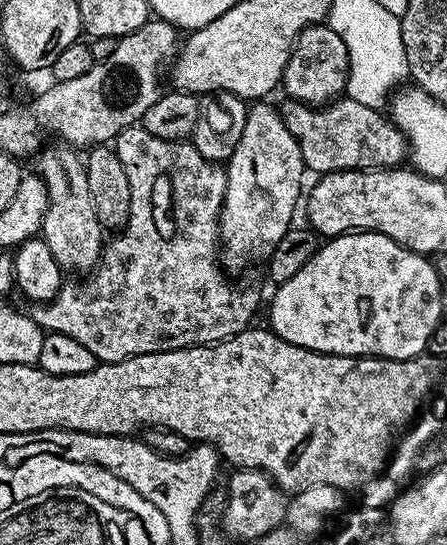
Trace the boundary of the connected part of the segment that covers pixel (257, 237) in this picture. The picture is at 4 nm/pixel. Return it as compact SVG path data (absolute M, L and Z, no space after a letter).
M257 100L246 109L243 136L239 136L239 144L235 144L235 152L225 166L227 188L221 205L219 258L224 269L229 272L241 270L252 262L264 263L268 260L275 244L279 244L279 240L283 240L285 233L294 225L293 213L296 210L298 213L303 198L301 177L307 174L303 152L299 152L295 136L287 132L287 124L281 118L280 109L276 105L268 106L267 103L265 100Z

